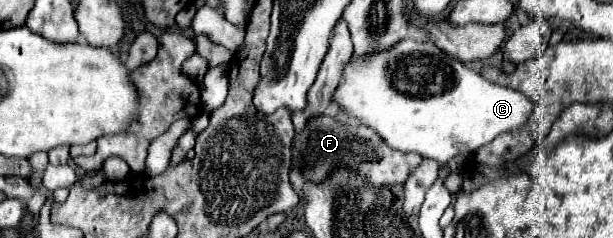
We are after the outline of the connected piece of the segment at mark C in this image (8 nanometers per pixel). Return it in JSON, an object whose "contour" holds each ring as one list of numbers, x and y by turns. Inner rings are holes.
{"contour":[[415,39,397,43,389,53,373,53,373,57,351,59,345,65,343,81,339,83,333,99,349,117,375,129,393,149,433,157,443,165,457,153,473,151,475,141,479,149,501,133,521,129,533,113,533,103,523,93,487,81,479,73,467,69,461,61,445,55,433,41],[413,53,427,57,427,67,423,69,433,71,433,95,413,97,397,91,393,85,389,63]]}

